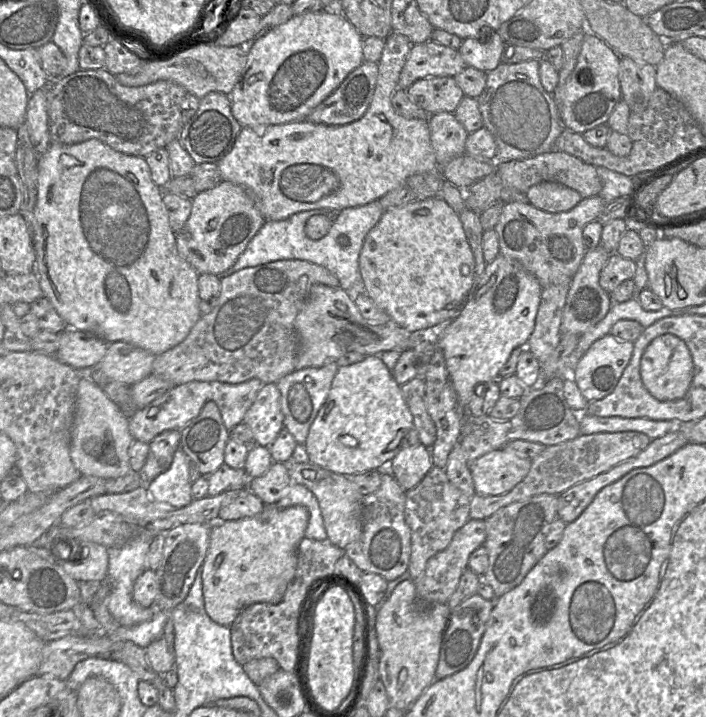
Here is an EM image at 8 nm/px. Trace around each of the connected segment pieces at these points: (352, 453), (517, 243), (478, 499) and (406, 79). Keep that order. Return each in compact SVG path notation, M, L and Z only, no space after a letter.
M368 355L361 362L338 368L304 446L311 463L331 472L344 476L373 470L382 473L406 447L406 437L413 427L401 386L380 355Z
M592 196L581 199L568 211L550 213L536 208L527 200L506 202L494 227L500 254L519 263L537 278L542 288L573 278L587 251L583 229L590 222L598 220L606 204L600 196Z
M638 431L601 432L579 435L575 439L547 446L531 460L526 477L513 489L502 495L475 494L470 501L470 518L485 520L499 509L540 494L560 495L569 488L609 471L617 464L638 455L651 439Z
M433 40L414 44L401 71L398 88L407 90L417 80L428 77L454 77L466 66L459 50Z

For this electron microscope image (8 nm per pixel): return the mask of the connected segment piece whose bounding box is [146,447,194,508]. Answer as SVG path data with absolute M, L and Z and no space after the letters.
M179 447L174 453L170 467L153 480L146 482L153 501L174 508L186 507L193 501L189 461L189 457Z

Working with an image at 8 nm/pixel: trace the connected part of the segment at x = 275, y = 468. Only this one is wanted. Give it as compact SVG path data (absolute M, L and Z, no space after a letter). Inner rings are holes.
M273 462L265 474L250 480L248 489L265 505L276 505L292 483L289 464Z

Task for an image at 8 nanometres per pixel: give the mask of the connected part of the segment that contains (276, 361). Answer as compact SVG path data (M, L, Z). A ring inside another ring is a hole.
M278 260L244 268L222 277L220 283L220 294L211 312L201 315L182 342L155 357L151 374L170 381L173 387L193 381L240 384L254 378L264 384L277 383L295 371L299 341L294 322L311 287L315 284L339 287L339 280L330 271L305 260Z

